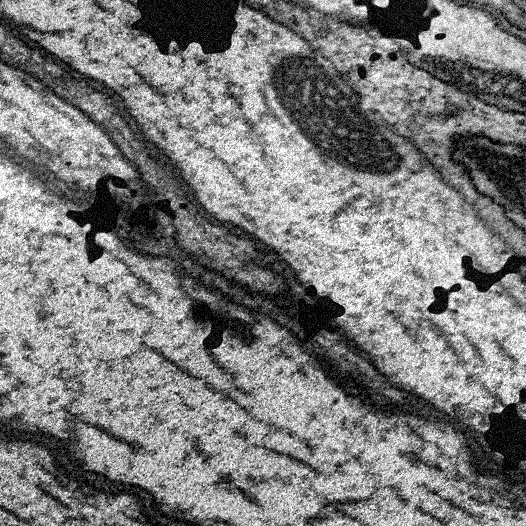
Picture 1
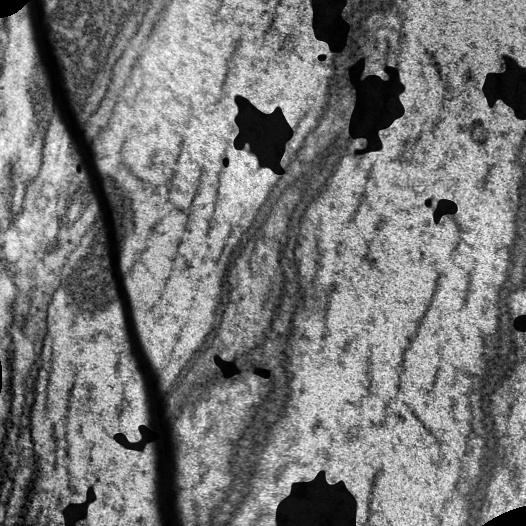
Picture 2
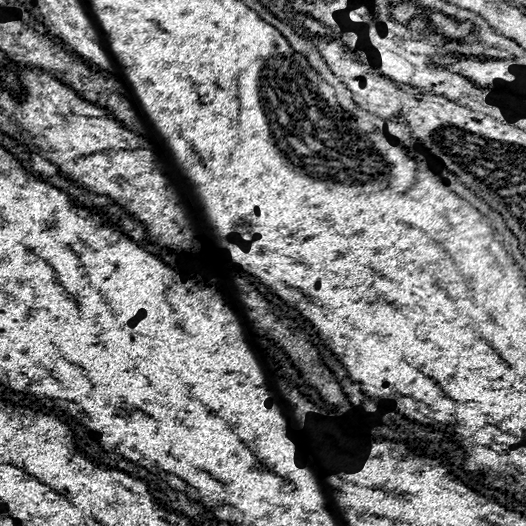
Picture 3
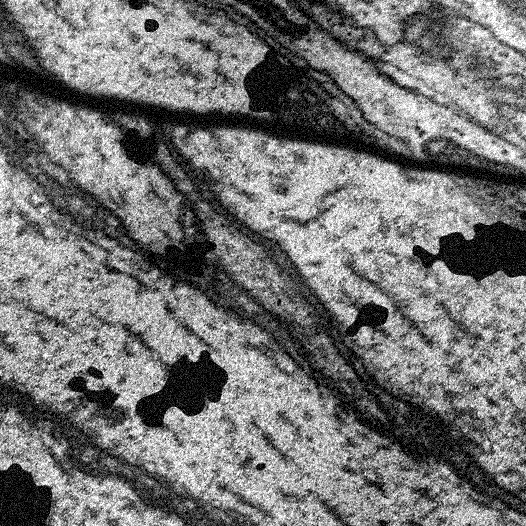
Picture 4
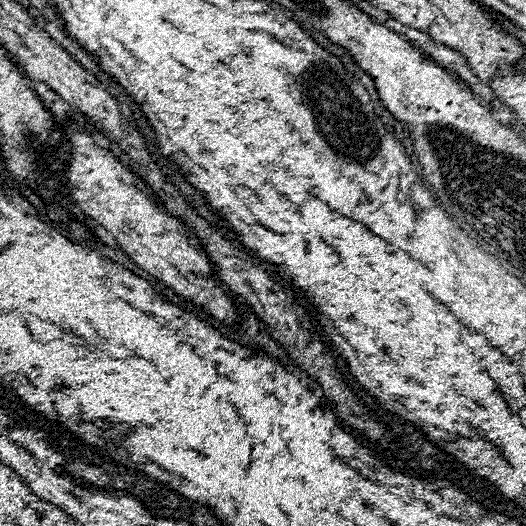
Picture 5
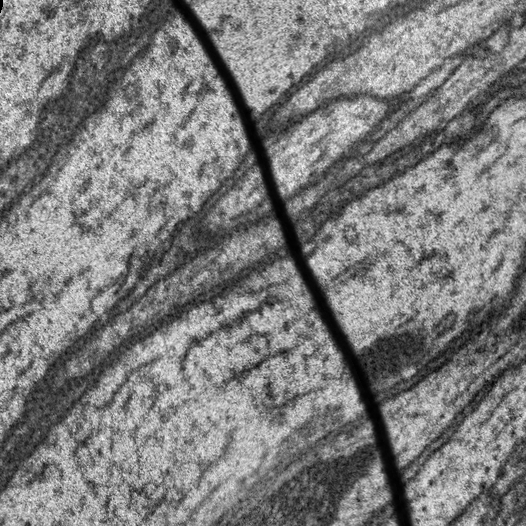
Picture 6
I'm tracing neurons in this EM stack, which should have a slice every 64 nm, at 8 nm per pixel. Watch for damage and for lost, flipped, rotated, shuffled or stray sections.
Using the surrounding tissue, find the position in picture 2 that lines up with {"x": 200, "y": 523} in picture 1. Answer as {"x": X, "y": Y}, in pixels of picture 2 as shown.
{"x": 516, "y": 237}

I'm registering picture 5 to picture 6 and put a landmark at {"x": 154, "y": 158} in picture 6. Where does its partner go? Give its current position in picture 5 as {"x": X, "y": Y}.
{"x": 194, "y": 403}

